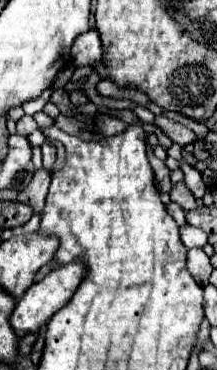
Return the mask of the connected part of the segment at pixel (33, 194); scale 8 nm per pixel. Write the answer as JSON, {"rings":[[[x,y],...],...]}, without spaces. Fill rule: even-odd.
{"rings":[[[41,167],[35,171],[33,181],[25,187],[25,191],[21,191],[17,195],[17,201],[27,203],[33,207],[33,213],[41,213],[45,207],[45,197],[47,197],[47,189],[51,183],[51,171]]]}

